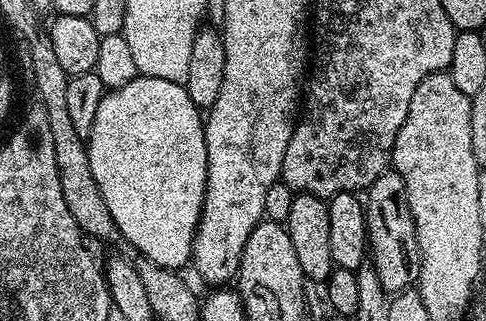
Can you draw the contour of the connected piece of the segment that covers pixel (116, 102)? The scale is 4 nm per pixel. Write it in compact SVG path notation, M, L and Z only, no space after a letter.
M138 74L136 79L127 81L127 85L106 90L105 96L99 101L99 110L95 112L95 125L87 132L87 146L90 159L91 172L98 183L99 192L107 203L111 217L120 231L120 238L130 243L138 252L140 258L170 269L181 269L188 264L193 257L193 237L197 232L197 225L201 220L201 210L205 200L205 185L207 183L207 141L205 140L205 124L203 111L191 101L184 85L175 81L163 81L163 77L151 77Z

